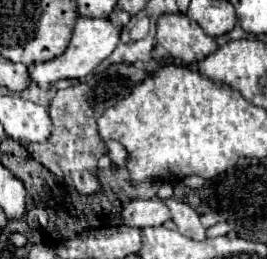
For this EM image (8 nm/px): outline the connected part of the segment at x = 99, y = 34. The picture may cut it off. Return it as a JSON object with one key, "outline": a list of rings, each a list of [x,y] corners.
{"outline":[[[80,16],[76,26],[74,26],[74,36],[72,36],[66,52],[58,58],[50,60],[50,62],[32,66],[32,74],[30,74],[32,82],[36,82],[40,88],[50,88],[54,82],[58,82],[62,78],[84,78],[84,76],[88,76],[120,44],[120,32],[122,32],[122,28],[112,18]]]}

